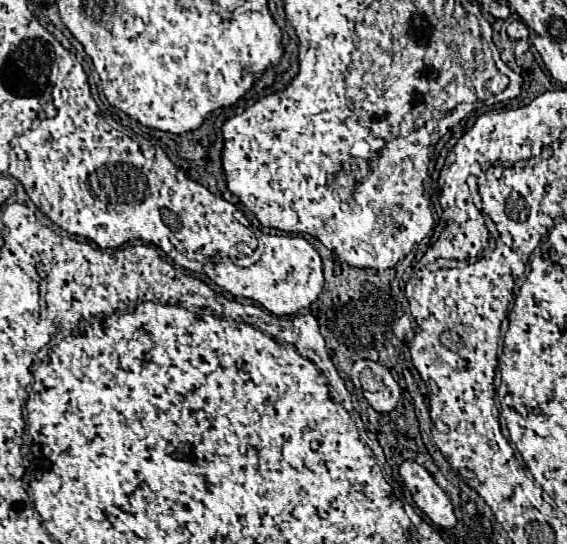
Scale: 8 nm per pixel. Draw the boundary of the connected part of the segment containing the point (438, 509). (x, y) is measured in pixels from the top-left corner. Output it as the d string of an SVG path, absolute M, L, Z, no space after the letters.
M403 462L399 468L399 474L403 476L413 502L431 518L431 522L439 528L453 528L455 526L455 514L453 504L449 496L437 486L433 476L419 466L417 462Z

